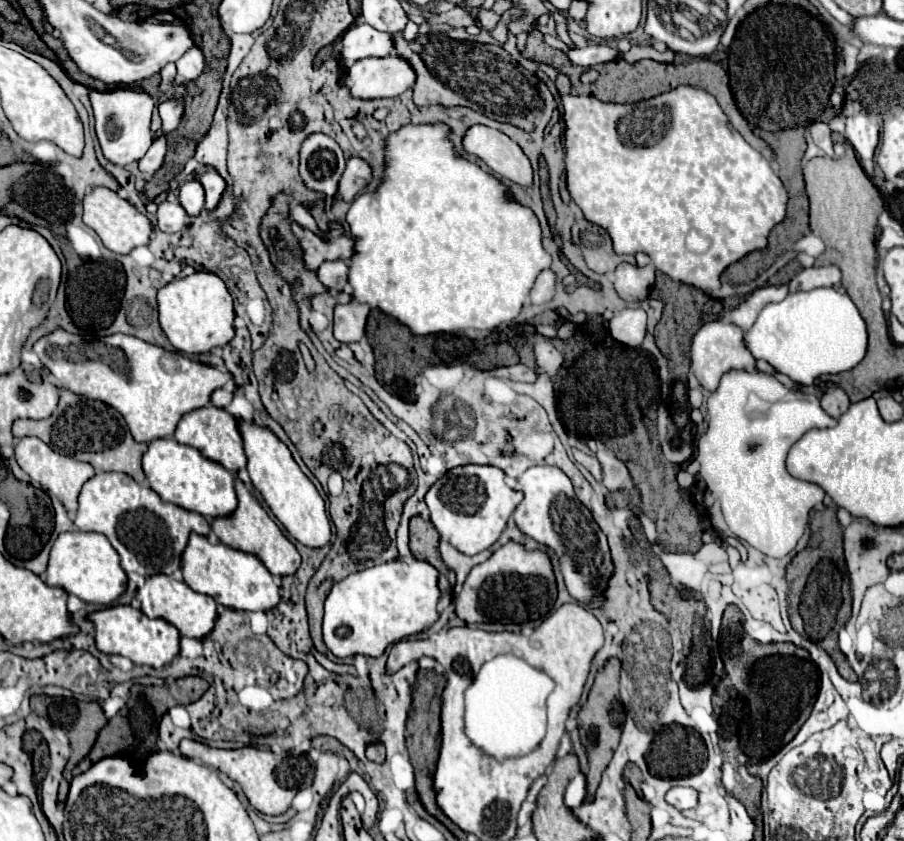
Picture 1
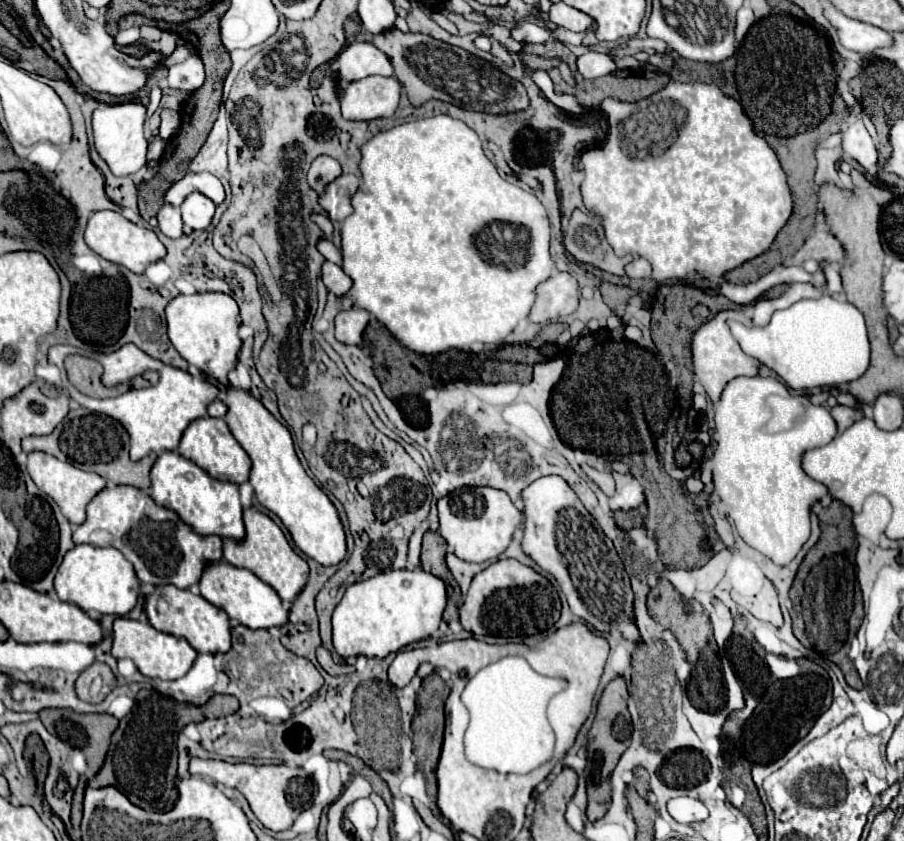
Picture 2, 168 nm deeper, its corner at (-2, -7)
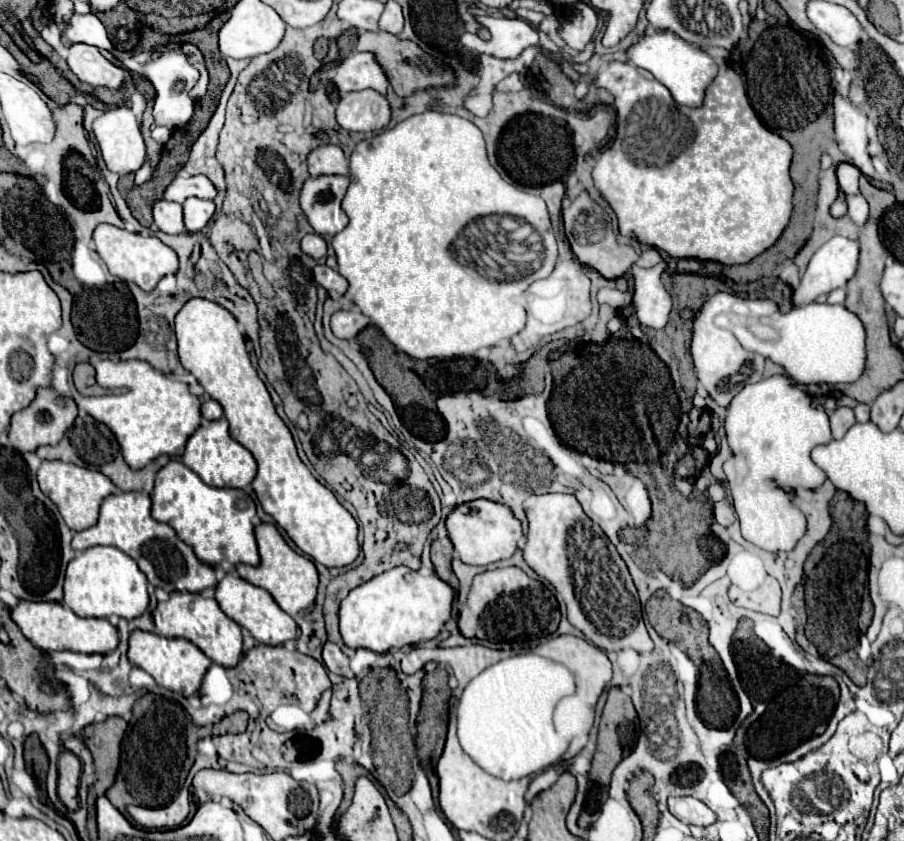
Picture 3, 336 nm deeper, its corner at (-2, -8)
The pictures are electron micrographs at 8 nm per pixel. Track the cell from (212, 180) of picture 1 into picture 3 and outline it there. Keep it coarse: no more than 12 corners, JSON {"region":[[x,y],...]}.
{"region":[[204,175],[176,177],[166,201],[214,199],[216,187]]}

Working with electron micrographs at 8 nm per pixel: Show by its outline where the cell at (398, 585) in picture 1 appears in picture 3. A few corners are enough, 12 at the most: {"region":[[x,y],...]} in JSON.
{"region":[[404,565],[340,603],[350,649],[430,641],[454,589]]}

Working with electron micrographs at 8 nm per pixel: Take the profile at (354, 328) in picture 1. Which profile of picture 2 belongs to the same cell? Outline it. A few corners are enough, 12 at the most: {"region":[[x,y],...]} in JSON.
{"region":[[358,306],[336,316],[336,340],[360,344],[370,314]]}

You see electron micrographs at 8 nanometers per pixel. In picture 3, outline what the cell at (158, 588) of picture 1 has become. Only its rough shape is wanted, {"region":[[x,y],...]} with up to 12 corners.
{"region":[[174,591],[155,630],[184,637],[222,667],[242,655],[240,625],[212,597]]}

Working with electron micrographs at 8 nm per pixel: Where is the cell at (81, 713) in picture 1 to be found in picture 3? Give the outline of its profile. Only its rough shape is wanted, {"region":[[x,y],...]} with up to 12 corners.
{"region":[[122,717],[84,727],[98,795],[112,785],[126,731]]}

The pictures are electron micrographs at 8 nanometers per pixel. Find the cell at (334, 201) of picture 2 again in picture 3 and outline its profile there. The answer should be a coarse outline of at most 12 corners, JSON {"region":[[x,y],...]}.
{"region":[[350,177],[304,183],[300,205],[316,233],[348,225],[340,207]]}

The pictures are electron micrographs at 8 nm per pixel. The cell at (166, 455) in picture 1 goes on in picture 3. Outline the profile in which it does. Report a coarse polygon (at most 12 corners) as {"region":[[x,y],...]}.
{"region":[[182,461],[156,475],[152,517],[196,557],[256,565],[256,505]]}

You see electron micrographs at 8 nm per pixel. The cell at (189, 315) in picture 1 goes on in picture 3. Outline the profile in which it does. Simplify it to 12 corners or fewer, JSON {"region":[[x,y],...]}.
{"region":[[190,299],[178,355],[258,463],[262,509],[346,567],[358,525],[300,461],[236,317]]}

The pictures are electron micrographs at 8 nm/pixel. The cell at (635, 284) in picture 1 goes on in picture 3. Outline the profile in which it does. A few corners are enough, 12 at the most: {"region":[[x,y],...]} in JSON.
{"region":[[646,249],[636,265],[648,269],[662,261],[656,249]]}

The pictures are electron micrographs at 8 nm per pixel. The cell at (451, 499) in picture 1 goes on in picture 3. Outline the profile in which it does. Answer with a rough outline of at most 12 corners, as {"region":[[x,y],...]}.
{"region":[[490,499],[454,507],[446,529],[458,557],[488,565],[512,557],[522,525]]}

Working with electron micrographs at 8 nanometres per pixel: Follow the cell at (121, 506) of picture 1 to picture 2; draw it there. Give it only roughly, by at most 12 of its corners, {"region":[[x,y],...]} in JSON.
{"region":[[134,486],[92,498],[74,544],[118,548],[140,582],[190,588],[222,558]]}

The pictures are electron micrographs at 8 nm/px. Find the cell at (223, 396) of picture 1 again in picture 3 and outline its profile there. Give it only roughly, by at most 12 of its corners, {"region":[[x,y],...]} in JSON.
{"region":[[204,399],[202,417],[220,419],[224,415],[216,401]]}

